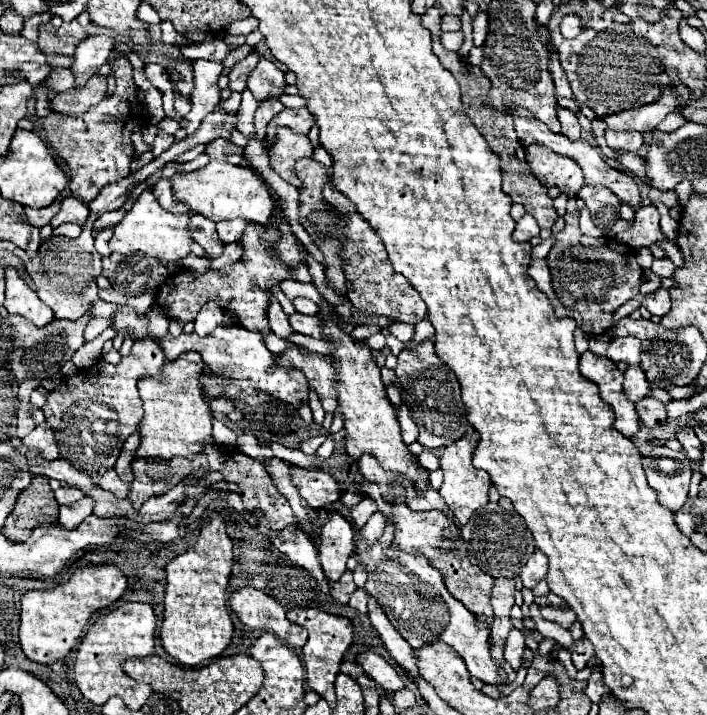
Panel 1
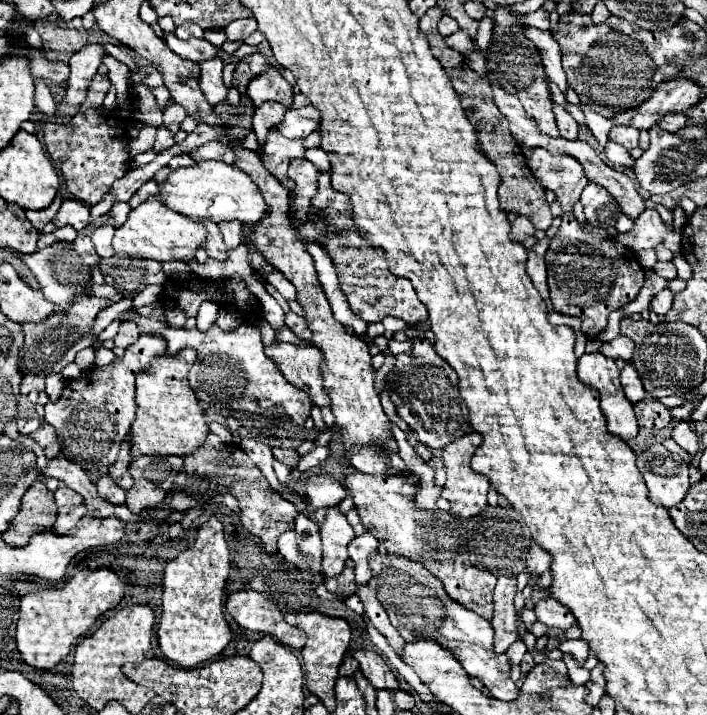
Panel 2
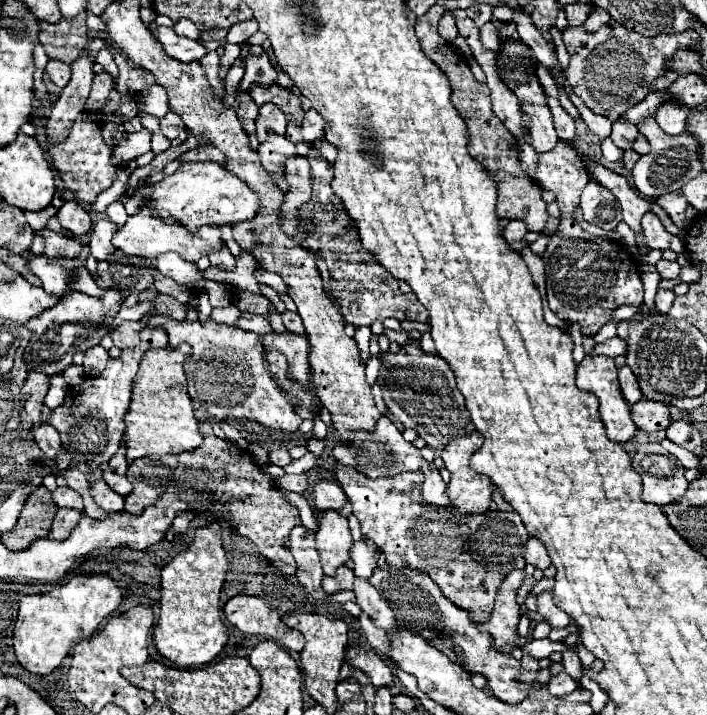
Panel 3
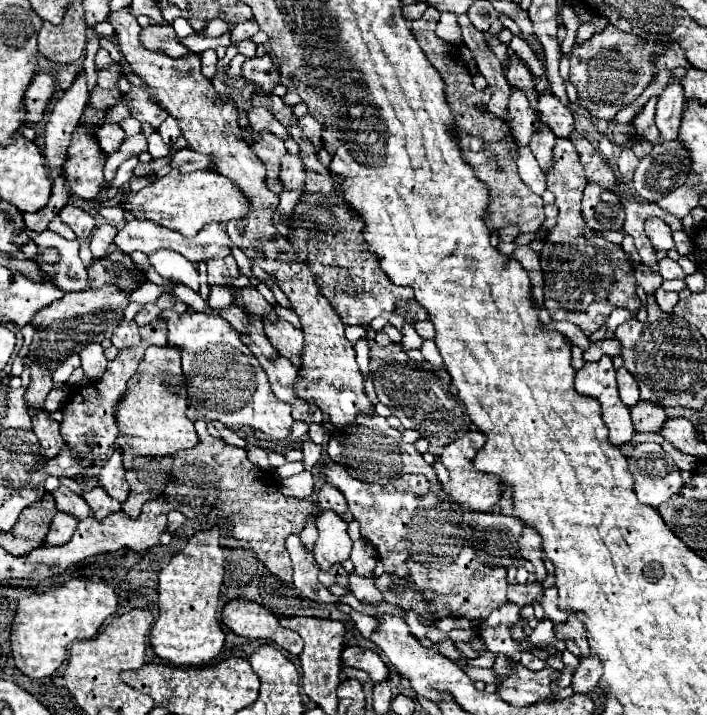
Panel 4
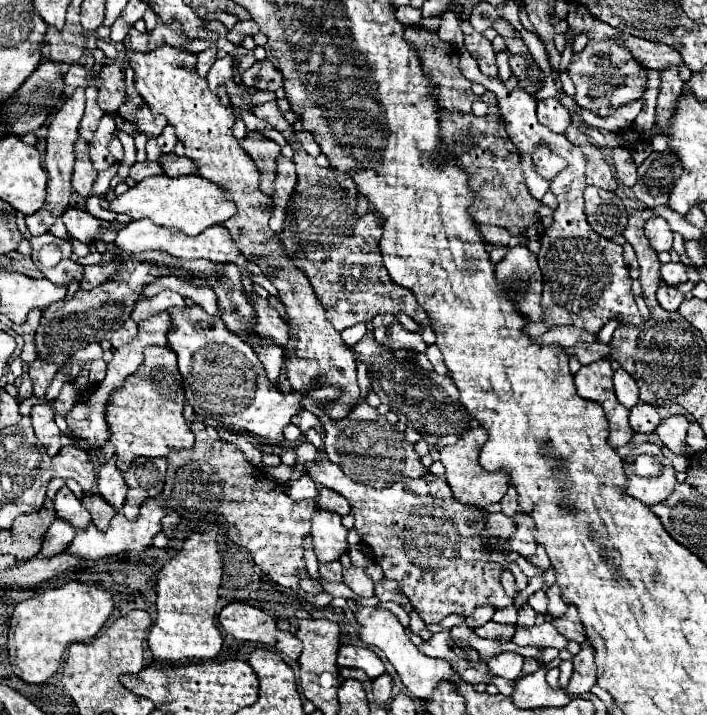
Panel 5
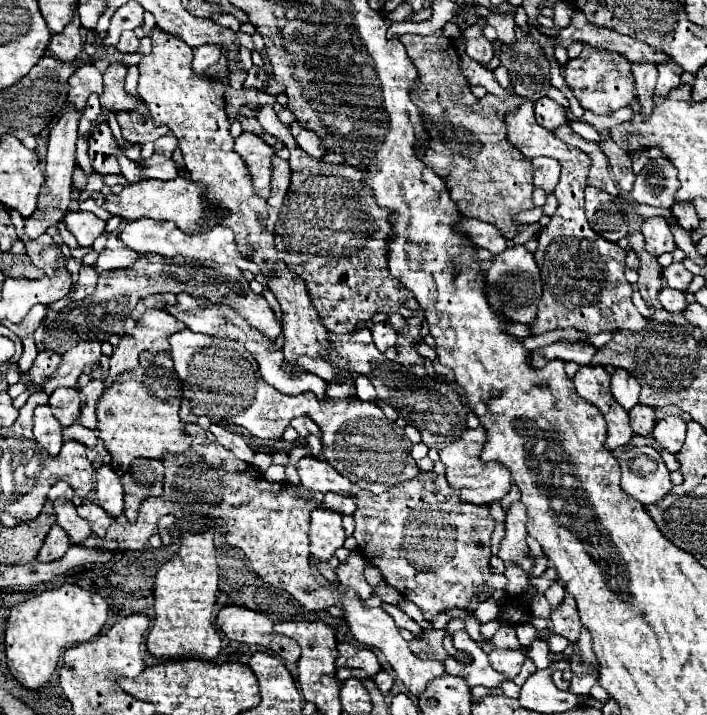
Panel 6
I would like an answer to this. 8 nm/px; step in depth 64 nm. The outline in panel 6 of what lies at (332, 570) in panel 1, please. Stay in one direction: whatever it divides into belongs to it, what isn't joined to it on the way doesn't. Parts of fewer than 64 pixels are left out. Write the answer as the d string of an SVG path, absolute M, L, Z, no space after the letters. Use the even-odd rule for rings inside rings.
M314 508L310 512L310 528L308 528L310 552L318 560L326 562L334 556L334 552L344 544L344 528L342 528L342 514L336 510Z

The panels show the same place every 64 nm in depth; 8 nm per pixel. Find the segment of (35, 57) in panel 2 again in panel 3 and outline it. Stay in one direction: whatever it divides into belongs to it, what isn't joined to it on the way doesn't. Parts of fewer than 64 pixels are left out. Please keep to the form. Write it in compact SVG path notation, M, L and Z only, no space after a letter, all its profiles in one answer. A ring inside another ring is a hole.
M50 60L48 66L46 66L46 74L50 76L50 80L58 86L58 88L64 88L70 80L70 64L64 64L64 62L58 62L58 60Z

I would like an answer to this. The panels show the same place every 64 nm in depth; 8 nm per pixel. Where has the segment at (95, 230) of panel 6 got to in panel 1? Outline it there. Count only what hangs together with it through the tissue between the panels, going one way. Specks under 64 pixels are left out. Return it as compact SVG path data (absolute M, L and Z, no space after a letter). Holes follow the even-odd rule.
M64 198L60 212L52 218L50 224L54 228L64 224L64 222L74 222L78 226L84 226L86 220L88 220L88 214L90 214L90 210L88 210L88 206L84 202L76 200L76 198Z

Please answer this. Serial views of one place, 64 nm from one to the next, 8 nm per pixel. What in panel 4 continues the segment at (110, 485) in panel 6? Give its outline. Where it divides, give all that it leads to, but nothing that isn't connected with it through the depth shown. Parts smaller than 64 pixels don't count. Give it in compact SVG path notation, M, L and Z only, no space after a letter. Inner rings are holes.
M116 450L110 460L102 466L100 476L98 476L98 484L108 492L110 498L124 502L128 498L128 482L124 478L124 468L122 468L122 456L120 450Z

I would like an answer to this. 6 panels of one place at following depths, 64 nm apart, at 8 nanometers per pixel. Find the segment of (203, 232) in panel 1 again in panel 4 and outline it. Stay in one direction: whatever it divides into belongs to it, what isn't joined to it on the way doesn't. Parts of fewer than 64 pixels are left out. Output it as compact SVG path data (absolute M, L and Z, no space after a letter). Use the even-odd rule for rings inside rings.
M232 256L208 262L208 284L230 286L234 298L240 294L240 288L236 288L232 284L232 280L236 280L238 274L240 274L240 270L238 270L238 264L236 264L236 260Z

